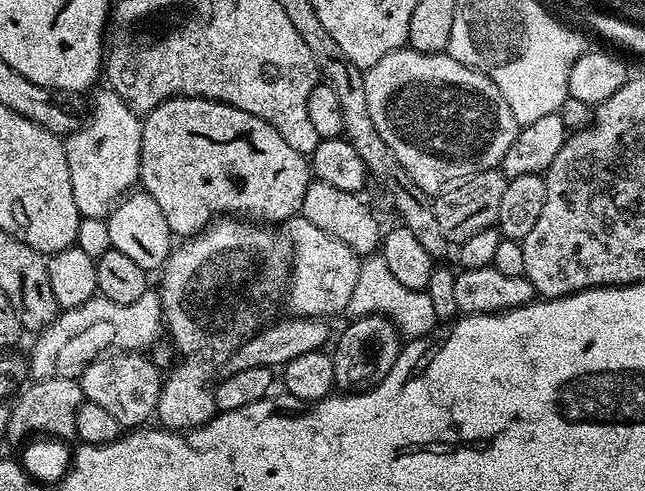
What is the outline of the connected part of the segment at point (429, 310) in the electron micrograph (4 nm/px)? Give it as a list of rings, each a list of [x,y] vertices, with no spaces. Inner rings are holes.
[[[373,254],[361,259],[358,270],[358,282],[354,282],[354,294],[350,294],[350,302],[346,309],[349,317],[384,316],[400,329],[404,338],[424,338],[438,327],[434,314],[433,303],[430,302],[427,291],[406,289],[394,278],[386,258],[381,254]]]

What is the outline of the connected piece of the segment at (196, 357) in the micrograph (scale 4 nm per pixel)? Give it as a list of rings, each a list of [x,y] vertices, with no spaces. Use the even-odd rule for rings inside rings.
[[[220,218],[211,226],[204,229],[203,232],[187,237],[183,242],[177,243],[173,247],[171,256],[168,257],[167,262],[162,269],[164,277],[160,280],[160,288],[158,287],[158,295],[160,298],[160,305],[164,311],[164,322],[166,325],[167,335],[172,335],[172,344],[176,347],[176,352],[180,355],[180,361],[172,368],[172,373],[163,377],[163,384],[161,386],[161,394],[158,398],[156,410],[154,413],[155,419],[158,421],[159,427],[167,428],[169,432],[193,432],[198,426],[208,424],[215,416],[218,415],[216,411],[216,403],[214,402],[214,394],[212,393],[214,381],[217,379],[221,366],[230,358],[232,352],[244,347],[244,341],[249,340],[250,337],[259,332],[262,327],[260,316],[268,316],[276,308],[276,303],[285,299],[286,293],[290,288],[290,277],[292,274],[292,266],[294,260],[294,249],[283,235],[280,236],[275,232],[275,227],[265,226],[260,222],[241,222],[236,218]]]

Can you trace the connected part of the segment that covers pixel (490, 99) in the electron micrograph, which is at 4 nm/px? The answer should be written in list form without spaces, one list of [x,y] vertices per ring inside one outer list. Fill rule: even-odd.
[[[410,47],[399,48],[386,58],[378,58],[364,72],[366,110],[382,134],[382,142],[394,150],[394,158],[402,162],[402,170],[410,174],[414,186],[429,194],[439,194],[446,186],[468,180],[474,174],[499,169],[506,150],[514,142],[518,125],[506,98],[486,74],[466,66],[447,54],[426,54]]]

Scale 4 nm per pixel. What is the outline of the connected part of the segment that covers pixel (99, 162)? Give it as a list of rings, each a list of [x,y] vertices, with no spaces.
[[[107,86],[101,88],[92,100],[92,117],[89,120],[87,117],[86,123],[64,140],[64,149],[73,178],[96,180],[92,184],[93,192],[85,196],[83,193],[83,211],[107,217],[117,201],[140,184],[142,120],[122,102],[119,94]]]

